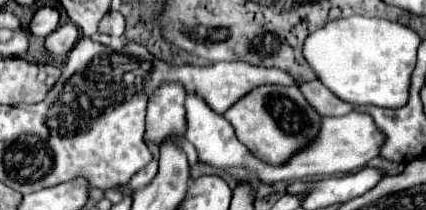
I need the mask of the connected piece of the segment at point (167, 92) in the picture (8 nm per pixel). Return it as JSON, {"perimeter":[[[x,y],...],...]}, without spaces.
{"perimeter":[[[164,82],[154,90],[146,114],[146,138],[156,144],[166,136],[184,136],[184,86]]]}

